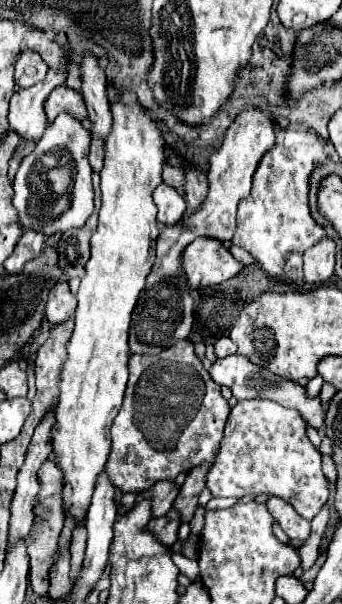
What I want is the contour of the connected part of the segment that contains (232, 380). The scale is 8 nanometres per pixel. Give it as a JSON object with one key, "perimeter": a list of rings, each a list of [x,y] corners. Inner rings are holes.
{"perimeter":[[[232,354],[232,356],[226,356],[222,360],[216,360],[212,364],[212,368],[208,370],[212,380],[220,386],[226,386],[232,390],[232,396],[236,400],[244,400],[244,398],[268,398],[268,400],[274,400],[286,408],[296,408],[302,418],[306,420],[306,424],[314,426],[314,428],[322,428],[324,426],[324,412],[326,408],[322,406],[320,398],[310,398],[304,390],[304,386],[292,382],[292,380],[284,380],[280,376],[272,376],[270,372],[264,372],[264,368],[256,368],[254,364],[250,364],[248,360],[244,360],[244,356],[240,354]]]}

